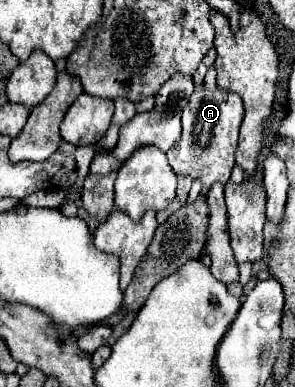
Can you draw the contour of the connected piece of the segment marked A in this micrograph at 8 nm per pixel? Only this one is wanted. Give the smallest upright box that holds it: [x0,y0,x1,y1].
[168,86,244,186]

